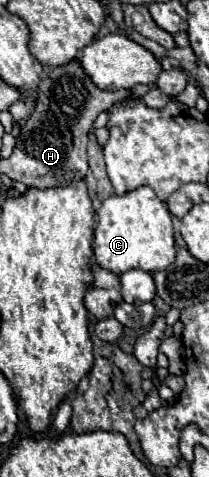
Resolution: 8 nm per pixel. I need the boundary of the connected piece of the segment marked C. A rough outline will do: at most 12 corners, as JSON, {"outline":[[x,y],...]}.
{"outline":[[150,186],[106,198],[94,258],[114,274],[166,270],[172,214]]}

